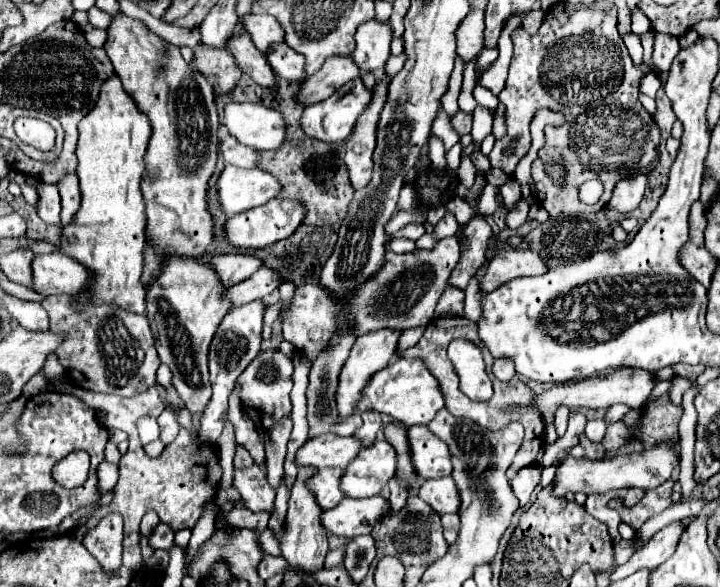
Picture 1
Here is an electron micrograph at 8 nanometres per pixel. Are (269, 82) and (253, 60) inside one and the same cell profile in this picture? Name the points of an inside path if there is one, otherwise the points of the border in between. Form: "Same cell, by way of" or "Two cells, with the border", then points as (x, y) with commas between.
Same cell, by way of (264, 71)

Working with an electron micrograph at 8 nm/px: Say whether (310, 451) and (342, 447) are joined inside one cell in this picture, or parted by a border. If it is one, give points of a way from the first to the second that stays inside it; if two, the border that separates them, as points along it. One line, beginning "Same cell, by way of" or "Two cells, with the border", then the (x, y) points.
Same cell, by way of (325, 450)

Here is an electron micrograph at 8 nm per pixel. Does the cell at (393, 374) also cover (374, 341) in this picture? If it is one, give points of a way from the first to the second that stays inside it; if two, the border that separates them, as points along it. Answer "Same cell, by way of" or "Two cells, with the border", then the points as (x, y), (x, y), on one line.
Two cells, with the border (361, 397), (364, 385), (367, 385), (368, 381), (371, 381), (371, 378), (380, 369), (386, 368), (390, 361), (395, 358)

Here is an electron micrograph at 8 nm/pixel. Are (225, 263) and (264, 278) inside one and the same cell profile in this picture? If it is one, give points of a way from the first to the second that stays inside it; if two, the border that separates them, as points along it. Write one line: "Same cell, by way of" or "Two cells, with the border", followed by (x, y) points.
Two cells, with the border (226, 287), (244, 282), (264, 265)

